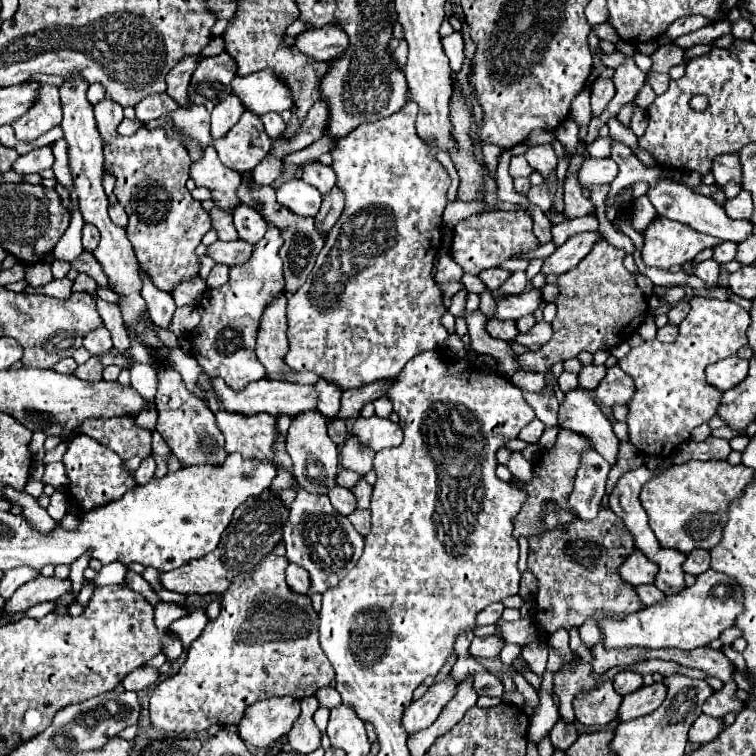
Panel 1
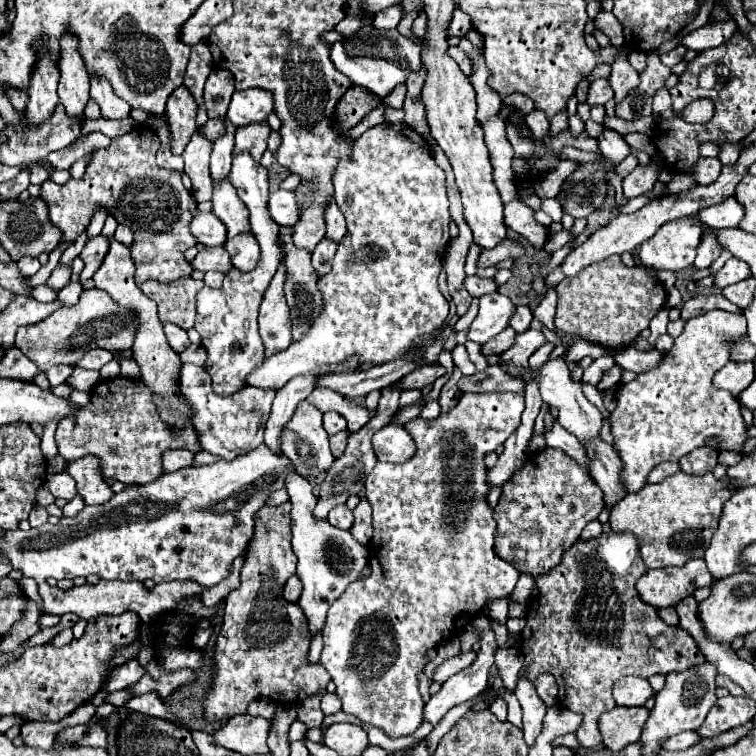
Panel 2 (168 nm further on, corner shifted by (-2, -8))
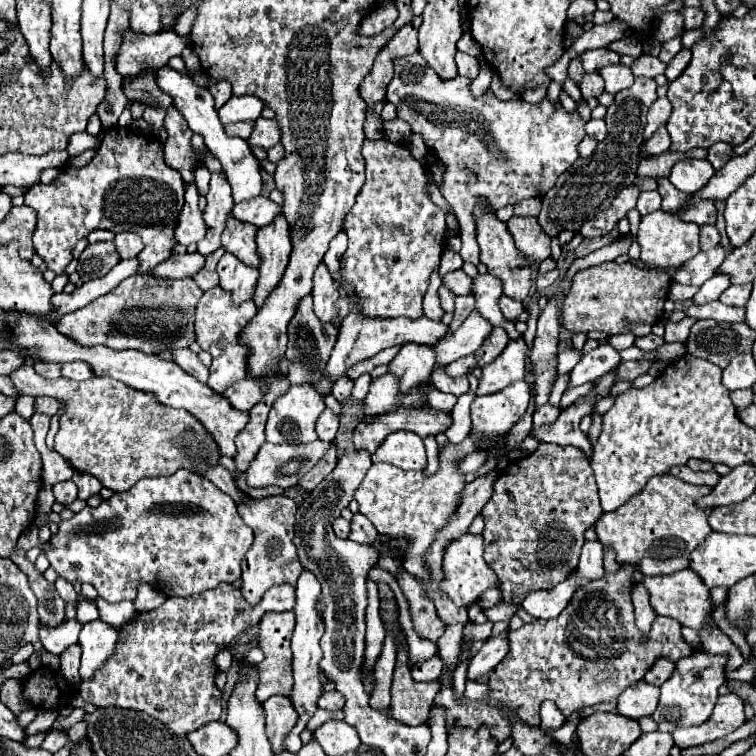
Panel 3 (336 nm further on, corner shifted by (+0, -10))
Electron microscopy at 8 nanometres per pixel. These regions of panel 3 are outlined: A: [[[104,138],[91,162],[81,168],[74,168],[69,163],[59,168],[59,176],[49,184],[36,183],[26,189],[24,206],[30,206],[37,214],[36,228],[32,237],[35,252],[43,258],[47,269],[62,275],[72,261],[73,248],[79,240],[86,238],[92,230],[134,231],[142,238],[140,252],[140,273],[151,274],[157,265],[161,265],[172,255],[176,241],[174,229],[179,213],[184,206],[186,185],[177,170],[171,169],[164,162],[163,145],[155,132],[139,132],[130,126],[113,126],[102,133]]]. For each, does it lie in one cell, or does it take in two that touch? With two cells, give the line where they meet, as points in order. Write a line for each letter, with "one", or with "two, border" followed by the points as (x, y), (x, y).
A: one

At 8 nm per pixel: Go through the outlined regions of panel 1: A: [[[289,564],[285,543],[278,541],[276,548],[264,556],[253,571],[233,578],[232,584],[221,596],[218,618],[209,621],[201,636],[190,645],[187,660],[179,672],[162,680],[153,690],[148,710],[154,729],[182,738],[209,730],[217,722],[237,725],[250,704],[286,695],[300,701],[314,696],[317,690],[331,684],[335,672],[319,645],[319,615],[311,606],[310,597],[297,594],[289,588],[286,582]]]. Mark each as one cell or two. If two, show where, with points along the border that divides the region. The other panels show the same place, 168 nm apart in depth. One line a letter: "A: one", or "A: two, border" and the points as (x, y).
A: one

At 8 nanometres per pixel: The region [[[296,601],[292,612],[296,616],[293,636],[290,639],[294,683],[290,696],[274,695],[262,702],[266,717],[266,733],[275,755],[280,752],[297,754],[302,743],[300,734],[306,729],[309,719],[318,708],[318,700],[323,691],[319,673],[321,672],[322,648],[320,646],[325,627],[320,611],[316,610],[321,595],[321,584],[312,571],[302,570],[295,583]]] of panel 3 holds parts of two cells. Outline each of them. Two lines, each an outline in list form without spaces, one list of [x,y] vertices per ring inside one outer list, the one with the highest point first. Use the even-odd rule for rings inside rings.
[[[302,570],[301,575],[295,583],[296,601],[292,612],[296,616],[296,623],[294,625],[293,636],[290,639],[290,646],[292,651],[292,667],[294,683],[292,692],[289,698],[293,707],[297,711],[296,725],[289,732],[289,735],[284,740],[284,751],[297,754],[301,749],[302,743],[300,734],[306,729],[309,719],[315,714],[318,708],[318,700],[323,691],[323,685],[319,673],[321,672],[322,648],[320,646],[321,638],[323,637],[325,627],[321,620],[320,611],[316,610],[317,602],[321,595],[321,584],[317,580],[316,575],[312,571]]]
[[[274,695],[262,702],[266,717],[266,733],[275,755],[284,751],[284,740],[296,725],[297,711],[287,696]]]

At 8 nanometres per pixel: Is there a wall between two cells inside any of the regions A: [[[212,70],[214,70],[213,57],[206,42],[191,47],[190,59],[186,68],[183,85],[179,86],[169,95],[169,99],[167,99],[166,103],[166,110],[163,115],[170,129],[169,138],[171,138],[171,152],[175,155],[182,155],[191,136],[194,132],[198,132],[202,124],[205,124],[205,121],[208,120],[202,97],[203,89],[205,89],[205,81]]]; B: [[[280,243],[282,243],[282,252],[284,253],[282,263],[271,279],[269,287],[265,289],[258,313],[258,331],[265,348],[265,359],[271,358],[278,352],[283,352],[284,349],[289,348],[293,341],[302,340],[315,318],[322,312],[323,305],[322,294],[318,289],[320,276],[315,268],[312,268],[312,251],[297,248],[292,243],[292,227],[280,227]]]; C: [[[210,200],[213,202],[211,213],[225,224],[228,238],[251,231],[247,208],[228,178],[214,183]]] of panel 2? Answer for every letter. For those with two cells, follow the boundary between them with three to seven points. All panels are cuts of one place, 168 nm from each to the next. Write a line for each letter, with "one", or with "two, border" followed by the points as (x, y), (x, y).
A: two, border (183, 85), (192, 93), (196, 102), (195, 122), (198, 129)
B: two, border (281, 263), (285, 269), (283, 292), (286, 304), (290, 309), (291, 336), (294, 340)
C: one

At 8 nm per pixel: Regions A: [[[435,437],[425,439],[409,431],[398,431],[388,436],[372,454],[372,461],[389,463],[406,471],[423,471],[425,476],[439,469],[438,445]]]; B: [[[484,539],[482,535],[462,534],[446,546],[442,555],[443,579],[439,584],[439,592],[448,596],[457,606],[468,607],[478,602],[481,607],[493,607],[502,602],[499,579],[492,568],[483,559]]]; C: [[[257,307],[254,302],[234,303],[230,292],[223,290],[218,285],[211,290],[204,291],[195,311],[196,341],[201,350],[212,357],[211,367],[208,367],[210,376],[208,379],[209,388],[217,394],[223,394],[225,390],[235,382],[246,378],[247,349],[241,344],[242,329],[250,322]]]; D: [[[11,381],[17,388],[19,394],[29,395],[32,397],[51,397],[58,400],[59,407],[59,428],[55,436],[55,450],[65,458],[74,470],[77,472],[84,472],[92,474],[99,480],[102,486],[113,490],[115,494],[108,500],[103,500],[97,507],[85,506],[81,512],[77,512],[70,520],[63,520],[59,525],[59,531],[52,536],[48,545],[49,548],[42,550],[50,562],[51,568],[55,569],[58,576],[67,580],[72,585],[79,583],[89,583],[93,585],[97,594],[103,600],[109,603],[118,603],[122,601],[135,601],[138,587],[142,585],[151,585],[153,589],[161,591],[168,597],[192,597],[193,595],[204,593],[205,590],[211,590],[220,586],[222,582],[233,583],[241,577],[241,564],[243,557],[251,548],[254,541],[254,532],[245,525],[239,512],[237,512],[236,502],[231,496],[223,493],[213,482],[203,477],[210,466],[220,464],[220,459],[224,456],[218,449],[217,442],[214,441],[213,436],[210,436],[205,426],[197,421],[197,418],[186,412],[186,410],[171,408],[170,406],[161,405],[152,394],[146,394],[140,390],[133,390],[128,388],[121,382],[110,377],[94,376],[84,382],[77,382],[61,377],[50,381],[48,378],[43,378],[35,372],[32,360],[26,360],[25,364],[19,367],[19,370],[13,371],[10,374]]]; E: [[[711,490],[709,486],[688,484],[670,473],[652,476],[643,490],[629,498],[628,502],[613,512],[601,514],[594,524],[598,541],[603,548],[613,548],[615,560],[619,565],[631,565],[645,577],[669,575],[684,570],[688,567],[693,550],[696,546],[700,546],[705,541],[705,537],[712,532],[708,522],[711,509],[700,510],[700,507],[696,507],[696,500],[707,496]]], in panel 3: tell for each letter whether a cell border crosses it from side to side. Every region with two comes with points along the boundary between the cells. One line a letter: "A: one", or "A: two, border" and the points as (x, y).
A: two, border (424, 439), (423, 444), (427, 463), (422, 470)
B: two, border (497, 589), (489, 588), (485, 590), (479, 595), (477, 601)
C: one
D: two, border (202, 475), (189, 469), (181, 468), (170, 475), (141, 477), (127, 489), (115, 493)
E: one

